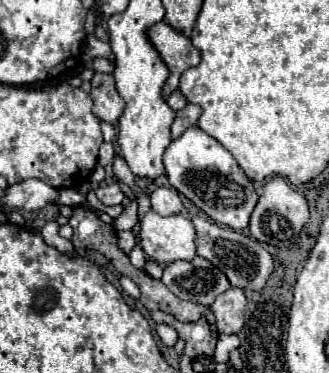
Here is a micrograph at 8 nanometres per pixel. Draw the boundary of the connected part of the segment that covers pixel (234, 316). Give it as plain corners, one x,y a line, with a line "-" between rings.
230,287
212,303
212,313
218,317
218,331
232,335
244,327
244,311
246,311
246,297
242,289

